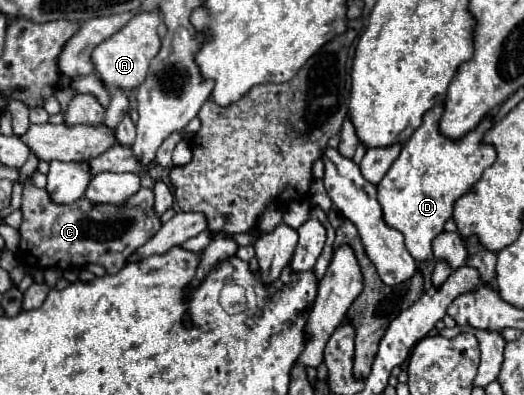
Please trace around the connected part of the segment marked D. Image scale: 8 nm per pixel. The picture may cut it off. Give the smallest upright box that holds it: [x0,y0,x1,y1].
[377,106,495,262]

